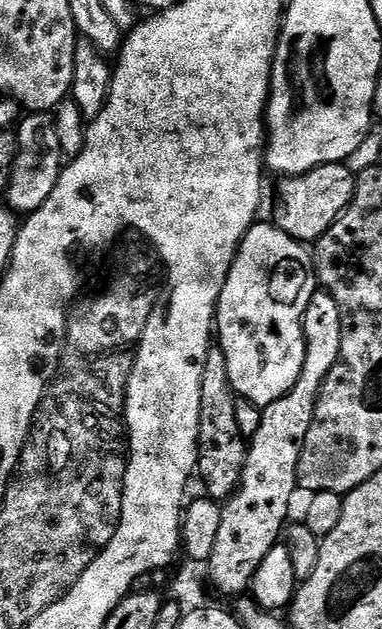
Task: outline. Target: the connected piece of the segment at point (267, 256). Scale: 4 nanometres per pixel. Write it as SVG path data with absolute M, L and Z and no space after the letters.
M270 221L262 222L247 231L243 243L235 253L231 271L225 280L225 288L215 308L213 326L217 331L217 349L225 356L232 390L242 401L265 408L288 394L301 376L307 351L303 317L305 308L309 308L309 300L315 295L317 279L308 247L293 240L293 236L281 232Z

